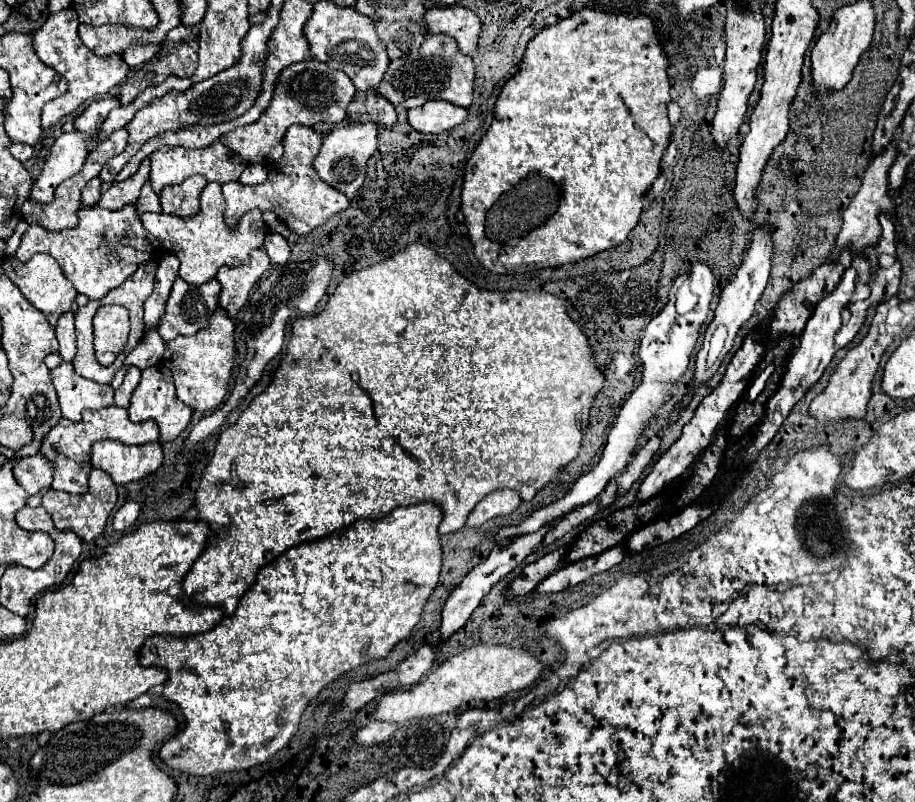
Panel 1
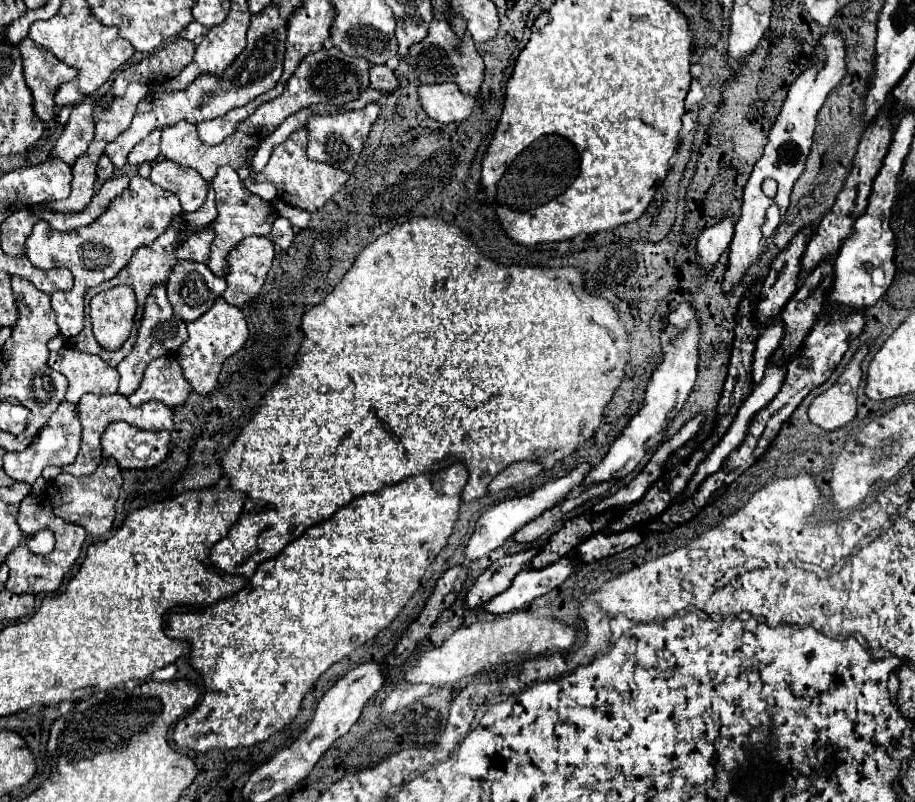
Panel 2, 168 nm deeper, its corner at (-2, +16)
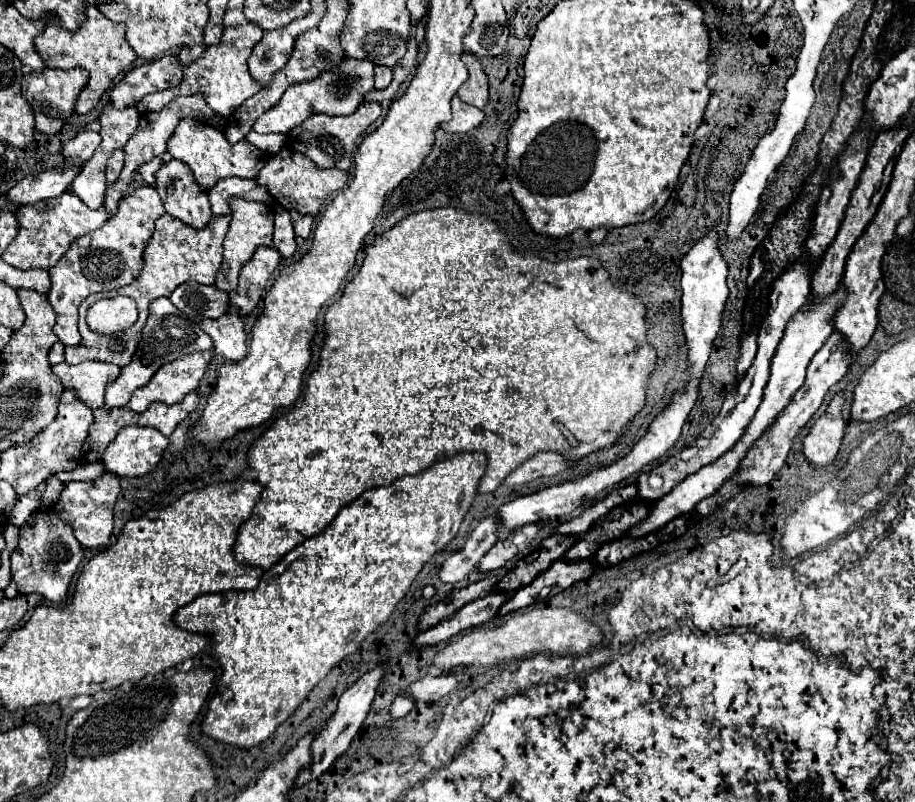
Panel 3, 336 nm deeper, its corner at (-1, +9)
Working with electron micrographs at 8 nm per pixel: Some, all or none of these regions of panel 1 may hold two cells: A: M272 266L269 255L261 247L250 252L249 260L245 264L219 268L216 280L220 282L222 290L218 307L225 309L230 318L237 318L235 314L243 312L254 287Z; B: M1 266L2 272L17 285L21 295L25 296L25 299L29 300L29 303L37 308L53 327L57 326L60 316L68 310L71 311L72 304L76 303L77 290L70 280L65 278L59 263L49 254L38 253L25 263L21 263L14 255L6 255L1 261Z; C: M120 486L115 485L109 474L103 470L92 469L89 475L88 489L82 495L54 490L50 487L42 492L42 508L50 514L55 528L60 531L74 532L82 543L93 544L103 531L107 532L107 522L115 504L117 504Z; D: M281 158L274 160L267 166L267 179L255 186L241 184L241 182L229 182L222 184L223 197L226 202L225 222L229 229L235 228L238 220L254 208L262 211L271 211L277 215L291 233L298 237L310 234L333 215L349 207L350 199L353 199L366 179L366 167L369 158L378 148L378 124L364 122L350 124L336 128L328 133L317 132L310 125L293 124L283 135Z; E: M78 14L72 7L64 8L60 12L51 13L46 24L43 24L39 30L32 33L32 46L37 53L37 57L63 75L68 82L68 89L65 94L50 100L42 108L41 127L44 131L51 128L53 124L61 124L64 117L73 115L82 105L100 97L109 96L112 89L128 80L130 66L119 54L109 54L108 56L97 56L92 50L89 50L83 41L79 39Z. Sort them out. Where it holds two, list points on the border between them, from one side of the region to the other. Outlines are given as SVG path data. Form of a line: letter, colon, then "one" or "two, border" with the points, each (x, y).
A: one
B: one
C: one
D: two, border (324, 133), (320, 147), (311, 162), (313, 170), (326, 183), (350, 198)
E: one

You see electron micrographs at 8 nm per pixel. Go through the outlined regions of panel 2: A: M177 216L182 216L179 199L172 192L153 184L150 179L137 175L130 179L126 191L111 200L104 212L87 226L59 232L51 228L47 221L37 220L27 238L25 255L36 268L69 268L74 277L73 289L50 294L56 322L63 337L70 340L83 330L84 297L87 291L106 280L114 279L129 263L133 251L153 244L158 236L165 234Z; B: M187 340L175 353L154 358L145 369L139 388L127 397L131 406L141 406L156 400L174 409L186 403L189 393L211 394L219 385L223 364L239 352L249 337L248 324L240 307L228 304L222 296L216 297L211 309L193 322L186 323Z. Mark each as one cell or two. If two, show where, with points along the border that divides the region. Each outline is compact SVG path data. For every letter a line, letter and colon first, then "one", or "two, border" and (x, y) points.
A: one
B: two, border (173, 353), (178, 361), (182, 376), (192, 390)

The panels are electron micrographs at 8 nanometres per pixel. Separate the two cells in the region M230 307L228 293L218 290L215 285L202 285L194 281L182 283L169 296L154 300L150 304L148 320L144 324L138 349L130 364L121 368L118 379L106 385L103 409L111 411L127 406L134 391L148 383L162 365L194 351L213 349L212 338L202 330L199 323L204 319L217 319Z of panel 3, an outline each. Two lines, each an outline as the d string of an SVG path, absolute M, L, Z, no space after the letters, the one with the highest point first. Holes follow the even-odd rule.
M194 281L182 283L169 298L183 315L198 324L204 319L217 319L231 307L228 293Z
M169 296L159 297L150 304L148 320L144 324L138 349L132 356L130 364L121 368L118 379L106 385L103 409L111 411L127 406L134 391L148 383L159 367L183 355L208 349L213 349L212 338L202 330L200 325L183 315L182 311L172 304Z

